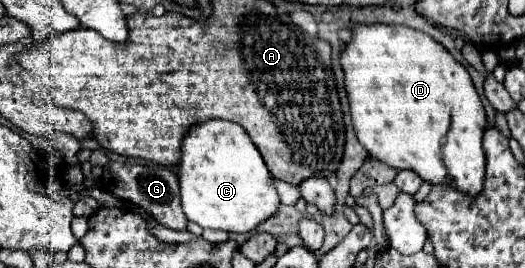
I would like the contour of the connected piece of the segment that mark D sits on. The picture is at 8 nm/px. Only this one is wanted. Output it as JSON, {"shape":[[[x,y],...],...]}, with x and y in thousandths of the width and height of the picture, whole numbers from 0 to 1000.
{"shape":[[[686,86],[674,93],[670,153],[648,198],[648,243],[674,496],[705,586],[758,638],[785,631],[819,683],[865,683],[876,713],[895,728],[918,713],[926,623],[918,496],[926,481],[926,422],[891,265],[838,160],[773,93]]]}

